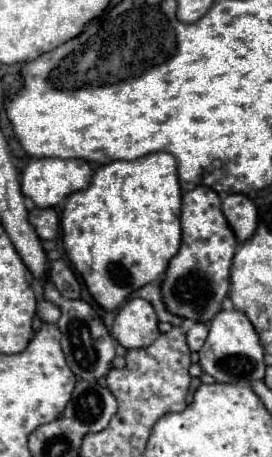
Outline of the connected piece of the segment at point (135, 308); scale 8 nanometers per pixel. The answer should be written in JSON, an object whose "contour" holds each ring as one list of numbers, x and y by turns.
{"contour":[[131,298,121,308,113,322,111,336,123,348,145,348,159,338,157,314,147,300]]}

